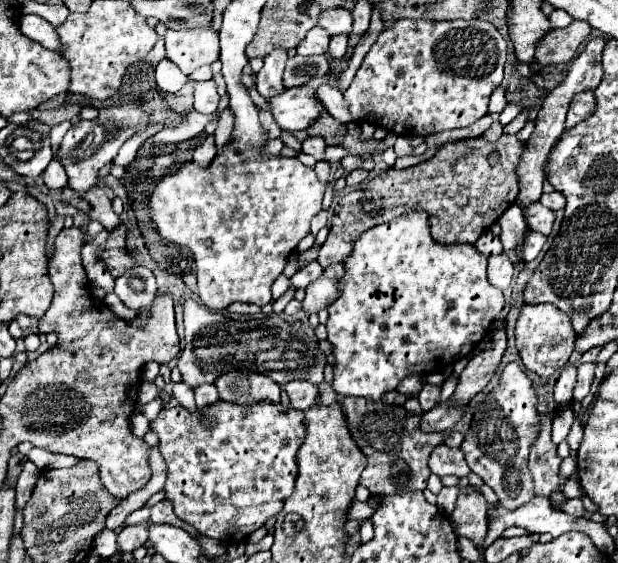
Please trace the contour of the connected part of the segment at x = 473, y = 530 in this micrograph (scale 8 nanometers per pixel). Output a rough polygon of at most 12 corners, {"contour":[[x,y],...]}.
{"contour":[[472,486],[460,490],[450,516],[454,532],[482,544],[486,498]]}

